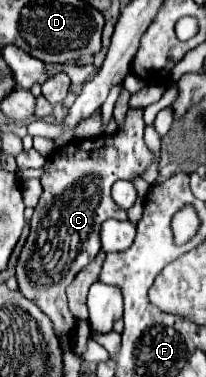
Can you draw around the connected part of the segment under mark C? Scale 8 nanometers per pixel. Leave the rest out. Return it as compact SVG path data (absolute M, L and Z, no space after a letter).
M128 109L124 125L114 135L102 135L94 139L74 139L62 149L56 149L44 165L44 175L40 177L44 193L40 197L38 207L34 209L32 221L30 221L30 235L22 249L22 255L16 265L16 279L20 285L20 293L34 301L54 323L54 327L66 327L66 335L74 329L74 319L68 311L66 301L66 287L76 277L78 269L84 269L100 251L98 239L100 239L100 225L110 219L126 219L126 211L118 209L110 197L110 187L118 179L136 179L142 177L142 173L152 165L154 153L144 143L144 111L142 109Z

